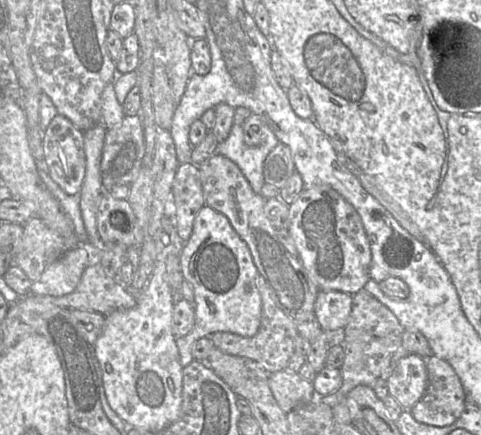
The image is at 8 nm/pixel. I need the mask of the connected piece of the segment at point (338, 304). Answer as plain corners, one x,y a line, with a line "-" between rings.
320,290
314,304
314,316
323,331
344,328
352,308
353,295
337,290

